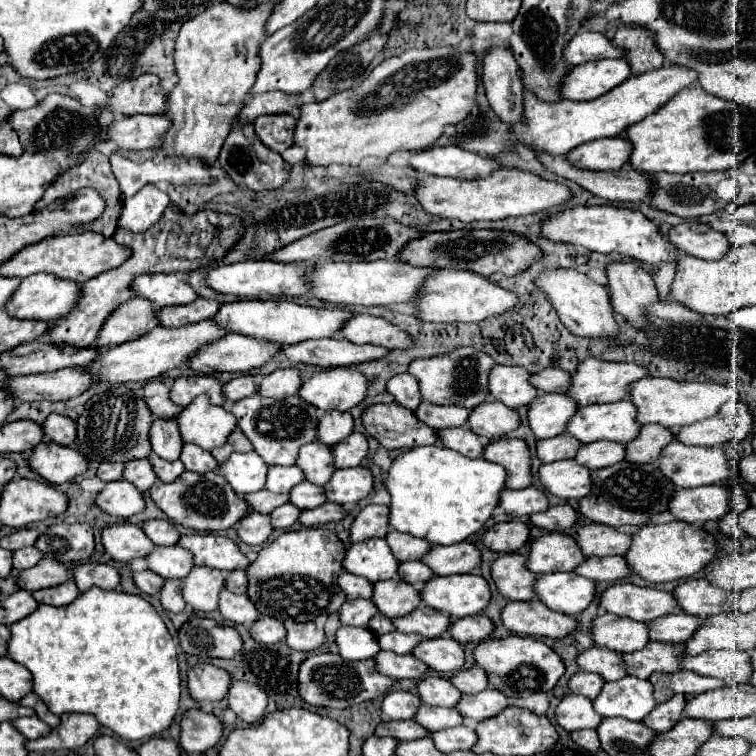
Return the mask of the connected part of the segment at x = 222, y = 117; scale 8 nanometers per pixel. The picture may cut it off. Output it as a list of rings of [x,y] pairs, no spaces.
[[[221,2],[181,26],[175,42],[175,70],[179,82],[167,92],[167,108],[163,112],[163,116],[171,120],[171,128],[161,140],[165,156],[199,158],[207,164],[217,160],[231,122],[239,116],[257,76],[255,72],[261,66],[257,48],[267,38],[265,20],[273,6],[275,4],[263,4],[261,8],[253,8],[253,12],[241,12]]]

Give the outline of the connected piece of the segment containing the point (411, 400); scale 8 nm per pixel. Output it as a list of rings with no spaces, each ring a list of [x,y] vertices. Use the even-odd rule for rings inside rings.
[[[397,374],[387,382],[387,392],[395,396],[395,402],[415,410],[421,404],[421,392],[419,392],[419,382],[411,374]]]

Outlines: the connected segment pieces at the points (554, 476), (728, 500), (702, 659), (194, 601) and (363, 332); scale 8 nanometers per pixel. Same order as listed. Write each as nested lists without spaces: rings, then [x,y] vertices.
[[[559,460],[539,468],[543,486],[565,500],[581,500],[591,492],[591,470],[575,460]]]
[[[713,484],[713,486],[701,486],[701,488],[691,488],[691,490],[677,490],[673,494],[673,502],[669,502],[669,512],[677,516],[677,520],[683,520],[683,522],[689,522],[689,524],[697,524],[701,522],[701,526],[709,520],[721,520],[727,512],[745,512],[749,508],[749,496],[745,492],[745,488],[741,486],[729,486],[729,484]]]
[[[713,650],[697,656],[685,656],[683,668],[703,676],[721,678],[727,684],[745,684],[751,678],[751,656],[749,652]]]
[[[197,566],[185,578],[183,598],[193,610],[213,612],[219,606],[219,594],[225,586],[225,574],[221,570]]]
[[[355,314],[351,316],[337,336],[347,338],[353,344],[373,344],[383,348],[411,348],[413,340],[405,332],[399,332],[399,328],[393,328],[383,318],[375,318],[369,314]]]

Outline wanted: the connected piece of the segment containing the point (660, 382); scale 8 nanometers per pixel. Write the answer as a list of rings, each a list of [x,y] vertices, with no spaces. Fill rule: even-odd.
[[[643,378],[631,384],[631,400],[637,404],[637,420],[641,424],[665,424],[667,428],[681,428],[705,418],[711,418],[719,408],[737,398],[737,390],[715,382],[677,382],[669,378]]]

